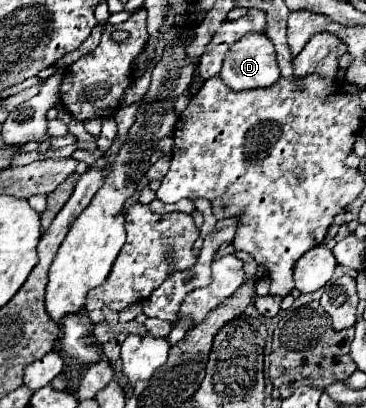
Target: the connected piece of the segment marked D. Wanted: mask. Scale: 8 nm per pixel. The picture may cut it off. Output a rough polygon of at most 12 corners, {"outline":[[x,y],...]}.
{"outline":[[244,35],[224,57],[234,91],[268,89],[280,79],[266,35]]}

